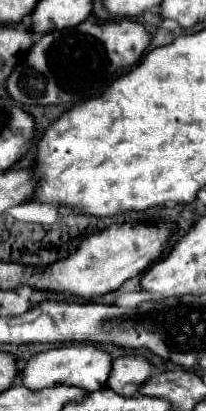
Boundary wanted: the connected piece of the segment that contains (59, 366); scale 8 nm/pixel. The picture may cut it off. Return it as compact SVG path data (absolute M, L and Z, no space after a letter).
M73 343L67 347L55 347L33 355L21 371L21 385L29 389L43 389L53 385L77 385L87 391L99 391L105 387L109 371L113 365L111 353L91 343Z

